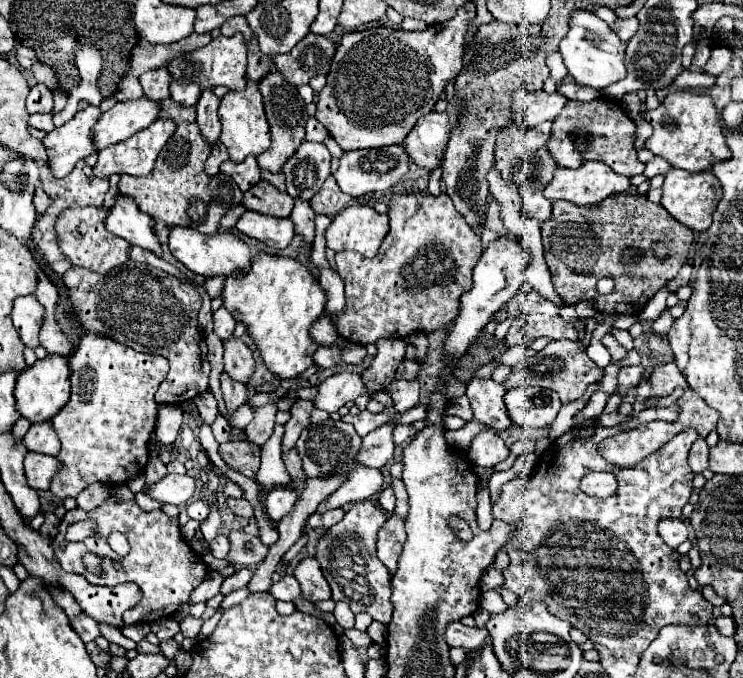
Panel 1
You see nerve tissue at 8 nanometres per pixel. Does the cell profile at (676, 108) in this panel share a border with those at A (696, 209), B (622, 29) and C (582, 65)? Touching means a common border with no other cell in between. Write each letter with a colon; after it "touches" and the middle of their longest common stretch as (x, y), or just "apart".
A: touches (689, 170)
B: apart
C: apart

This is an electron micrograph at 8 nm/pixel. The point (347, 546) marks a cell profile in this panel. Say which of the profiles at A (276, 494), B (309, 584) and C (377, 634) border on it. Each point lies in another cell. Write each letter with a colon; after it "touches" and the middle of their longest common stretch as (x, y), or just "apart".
A: apart
B: touches (324, 576)
C: touches (380, 622)

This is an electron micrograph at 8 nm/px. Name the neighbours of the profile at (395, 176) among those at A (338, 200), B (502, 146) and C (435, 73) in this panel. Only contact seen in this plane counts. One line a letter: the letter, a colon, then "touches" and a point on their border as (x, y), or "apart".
A: touches (340, 187)
B: apart
C: touches (373, 148)

